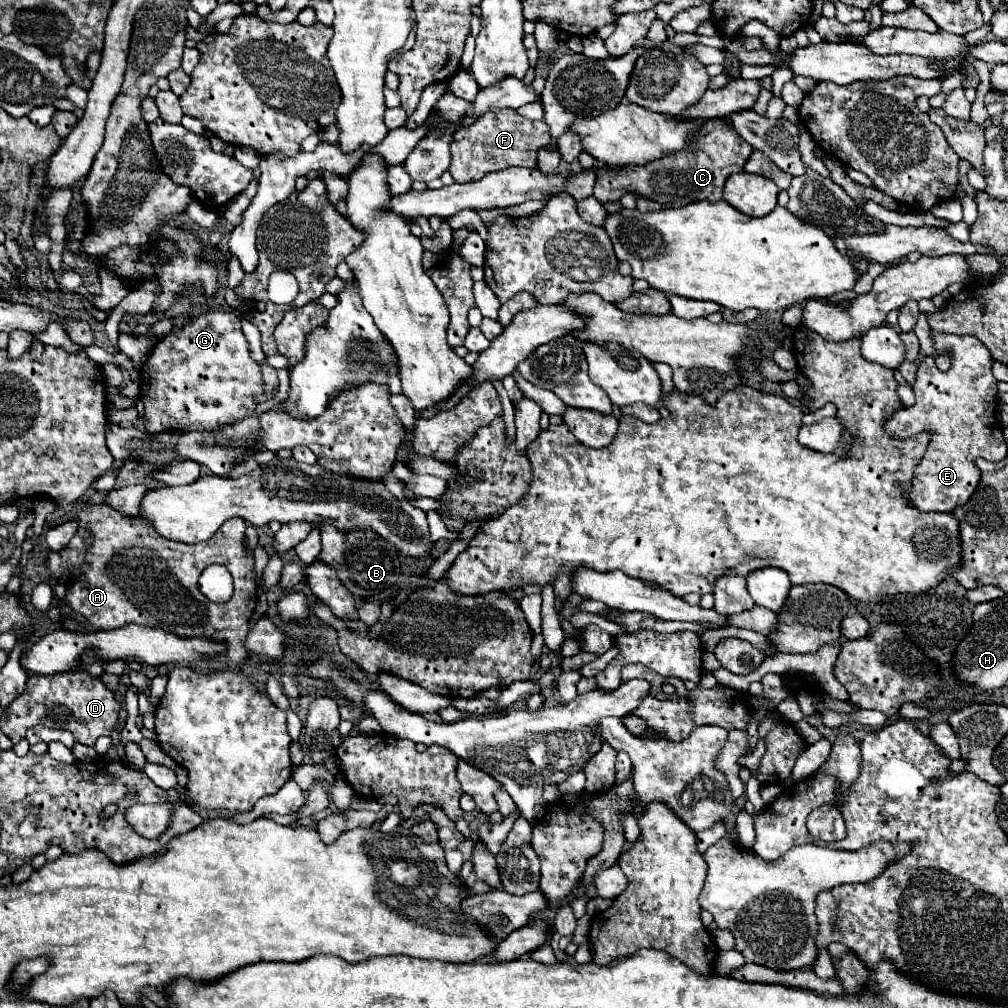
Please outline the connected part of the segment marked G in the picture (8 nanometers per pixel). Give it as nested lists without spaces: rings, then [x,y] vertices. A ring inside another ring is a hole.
[[[210,311],[202,313],[198,319],[188,321],[180,331],[168,333],[150,353],[144,363],[140,381],[140,399],[146,407],[146,431],[208,431],[220,429],[220,425],[232,425],[256,409],[254,395],[264,391],[262,371],[250,359],[246,337],[240,329],[240,317],[236,313]]]

